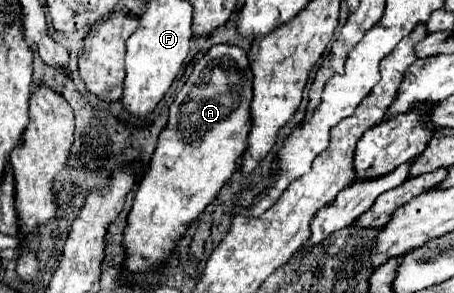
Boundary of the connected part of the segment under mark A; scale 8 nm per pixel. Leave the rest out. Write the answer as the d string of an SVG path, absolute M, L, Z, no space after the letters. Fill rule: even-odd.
M217 44L213 46L193 68L191 76L183 84L181 92L169 108L169 122L159 134L159 144L149 162L145 176L139 182L135 192L133 208L127 218L123 246L127 252L125 270L135 272L153 272L177 246L179 238L187 226L197 220L207 204L215 200L221 186L231 178L237 158L243 156L247 148L247 134L251 130L251 100L253 100L253 76L249 68L247 54L239 46Z

